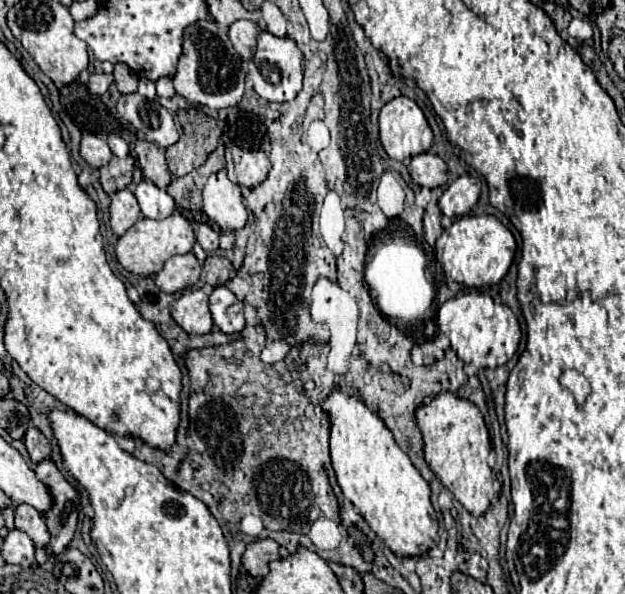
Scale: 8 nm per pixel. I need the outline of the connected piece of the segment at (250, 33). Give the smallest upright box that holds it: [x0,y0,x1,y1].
[229,20,259,60]

